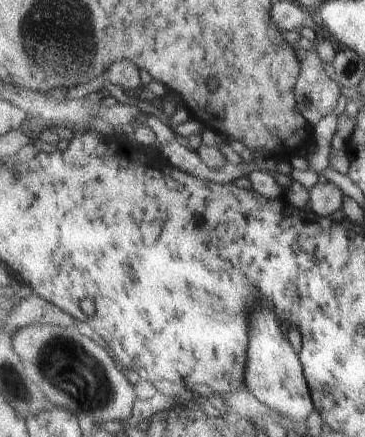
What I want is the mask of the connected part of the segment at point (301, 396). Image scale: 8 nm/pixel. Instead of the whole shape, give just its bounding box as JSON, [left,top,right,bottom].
[245,305,316,421]

